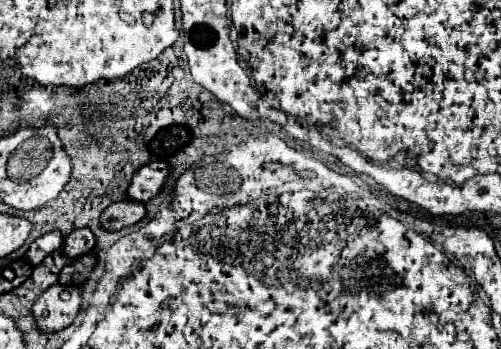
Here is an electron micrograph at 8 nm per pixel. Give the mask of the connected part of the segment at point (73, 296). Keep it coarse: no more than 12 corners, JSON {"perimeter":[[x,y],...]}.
{"perimeter":[[58,284],[32,306],[42,332],[70,326],[80,310],[80,288]]}

